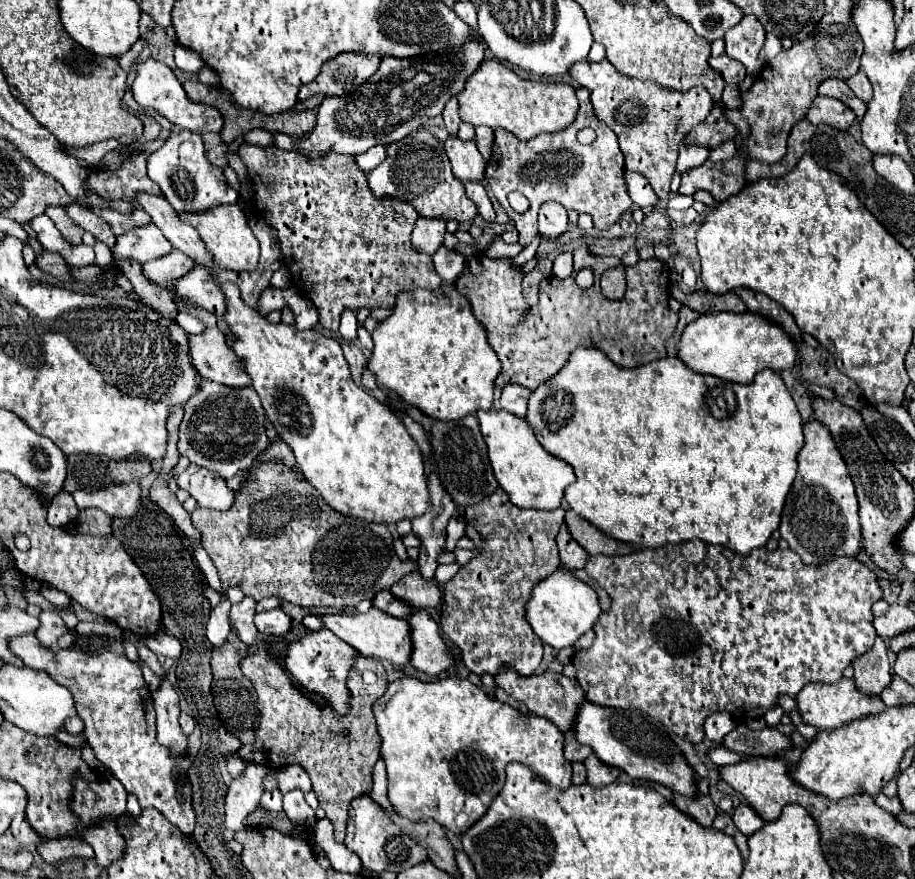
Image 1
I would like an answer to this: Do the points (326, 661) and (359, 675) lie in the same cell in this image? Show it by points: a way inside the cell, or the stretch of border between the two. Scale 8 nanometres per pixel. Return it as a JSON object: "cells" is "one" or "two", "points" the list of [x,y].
{"cells":"two","points":[[347,713],[349,710],[350,693],[348,692],[348,688],[346,688],[346,680],[349,671],[352,667],[353,659],[356,659],[358,656]]}

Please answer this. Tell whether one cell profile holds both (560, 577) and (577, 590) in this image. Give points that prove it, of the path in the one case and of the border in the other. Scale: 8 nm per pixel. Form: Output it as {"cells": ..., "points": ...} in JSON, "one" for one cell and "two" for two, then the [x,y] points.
{"cells":"one","points":[[567,588]]}

